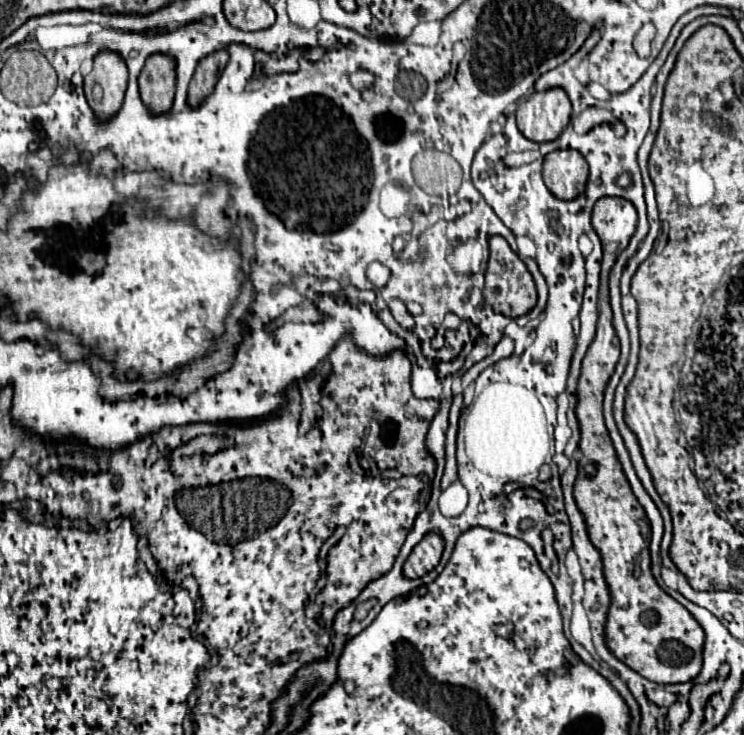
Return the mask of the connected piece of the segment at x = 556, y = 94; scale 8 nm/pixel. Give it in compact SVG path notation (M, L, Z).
M563 88L529 92L517 104L517 126L533 142L555 140L569 124L571 102Z

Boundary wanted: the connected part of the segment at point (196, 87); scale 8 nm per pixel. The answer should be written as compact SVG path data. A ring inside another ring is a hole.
M215 50L207 54L207 58L199 60L199 66L195 68L193 80L189 84L189 102L193 106L197 106L201 100L205 100L213 92L221 72L227 66L227 60L229 60L227 50Z

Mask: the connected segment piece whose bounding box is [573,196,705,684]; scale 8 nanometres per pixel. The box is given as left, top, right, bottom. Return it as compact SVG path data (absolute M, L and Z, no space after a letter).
M599 198L593 206L595 232L603 242L603 260L601 260L601 284L599 284L599 320L597 336L589 346L581 378L577 386L577 420L581 426L579 448L583 458L579 462L579 474L575 480L573 496L579 510L585 516L587 532L591 542L597 546L605 566L605 578L611 592L611 608L605 626L605 640L609 650L629 668L639 672L643 678L657 684L679 684L697 678L703 666L703 640L705 632L701 624L689 614L685 606L673 600L651 574L649 558L649 540L641 536L641 526L637 518L647 518L645 510L637 502L629 480L621 468L621 462L615 454L613 442L603 422L603 390L611 378L615 364L619 360L619 338L611 324L611 306L609 306L609 288L607 278L609 270L615 264L617 254L627 248L635 228L637 228L637 210L625 198Z

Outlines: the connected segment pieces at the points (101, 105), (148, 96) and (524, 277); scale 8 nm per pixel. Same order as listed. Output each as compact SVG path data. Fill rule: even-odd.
M101 50L95 56L93 70L85 76L85 96L99 118L109 118L119 112L127 76L127 64L117 52Z
M151 54L139 76L139 92L153 112L167 112L175 96L175 60L167 54Z
M491 236L489 246L491 246L491 268L487 264L483 298L495 312L501 312L507 318L517 318L527 314L537 304L537 288L535 288L533 276L529 274L523 260L511 250L511 246L503 236Z

